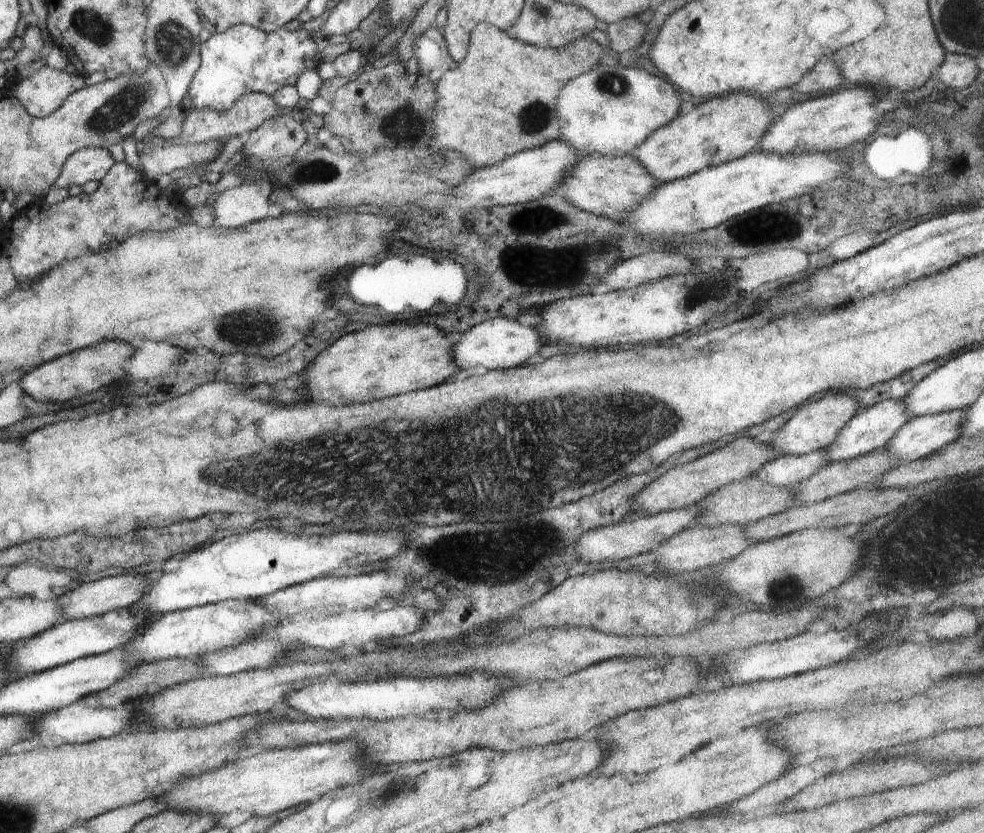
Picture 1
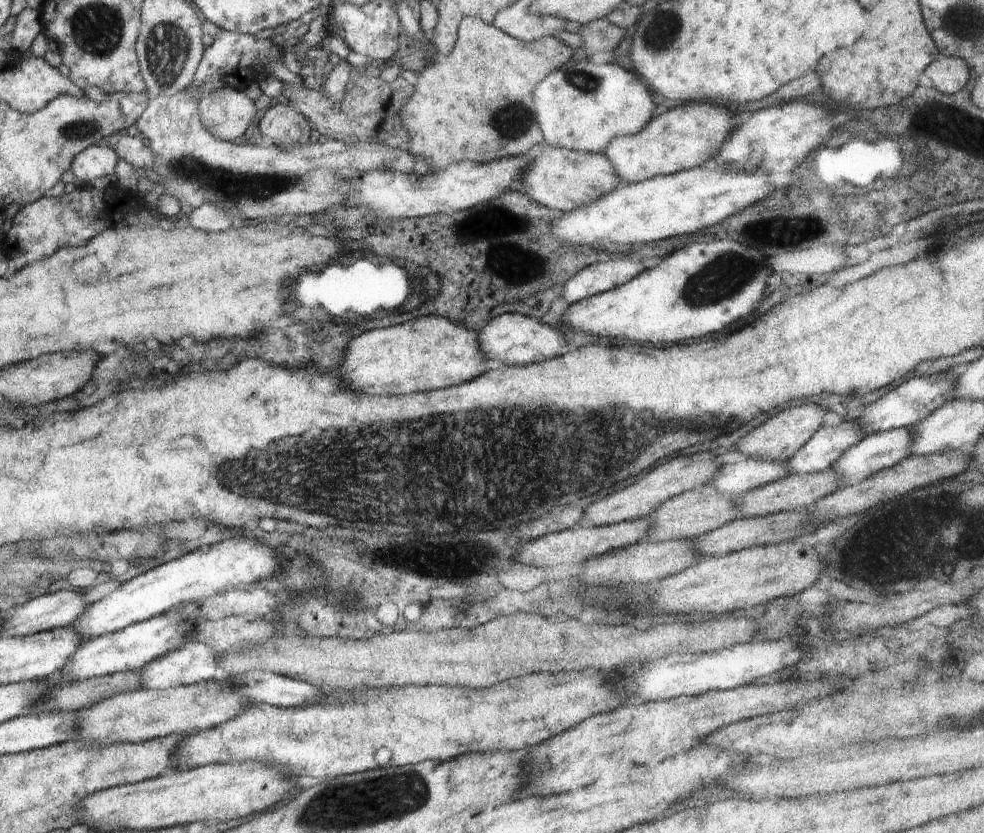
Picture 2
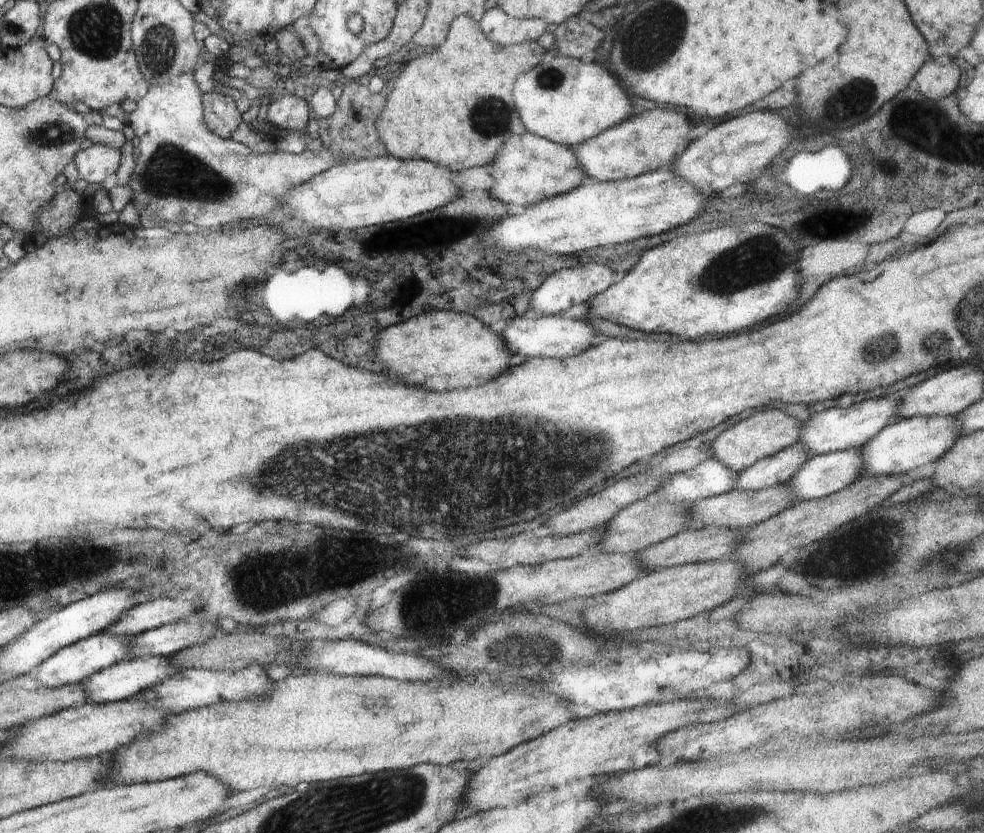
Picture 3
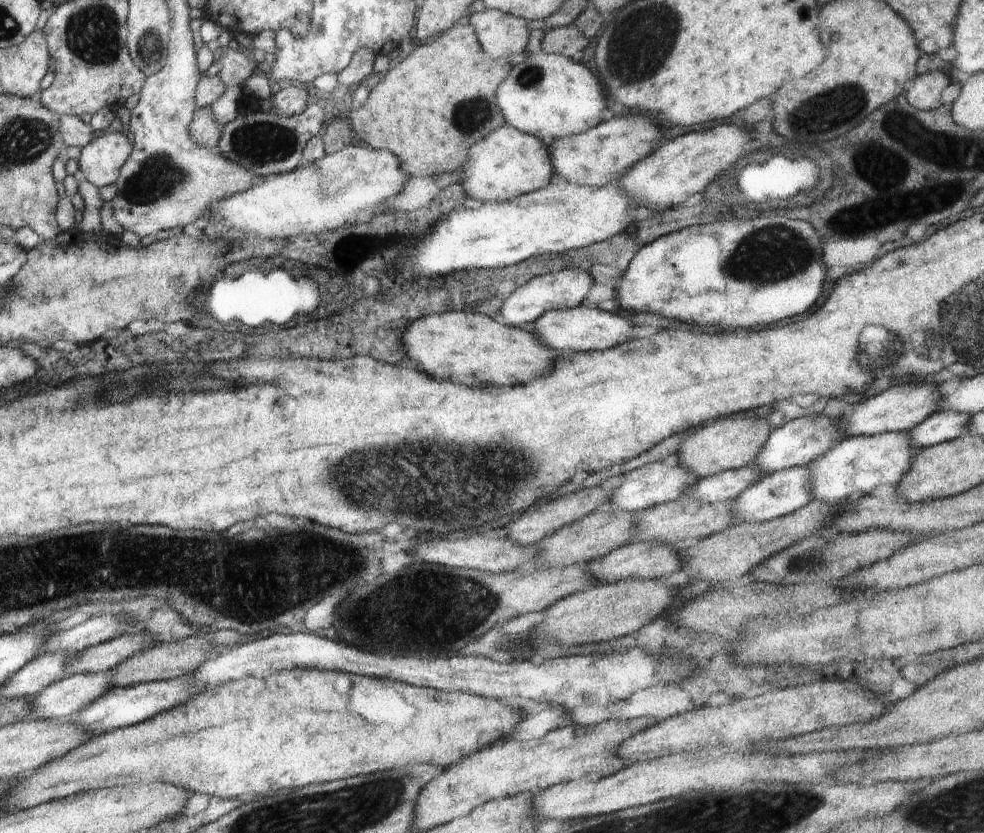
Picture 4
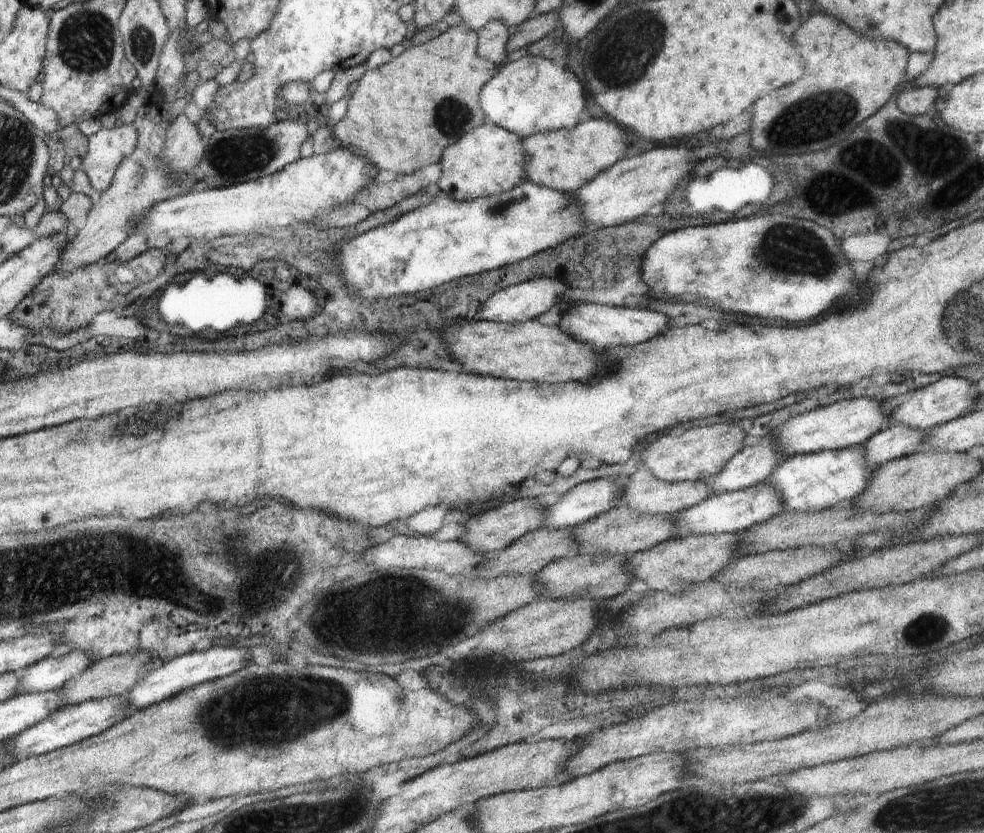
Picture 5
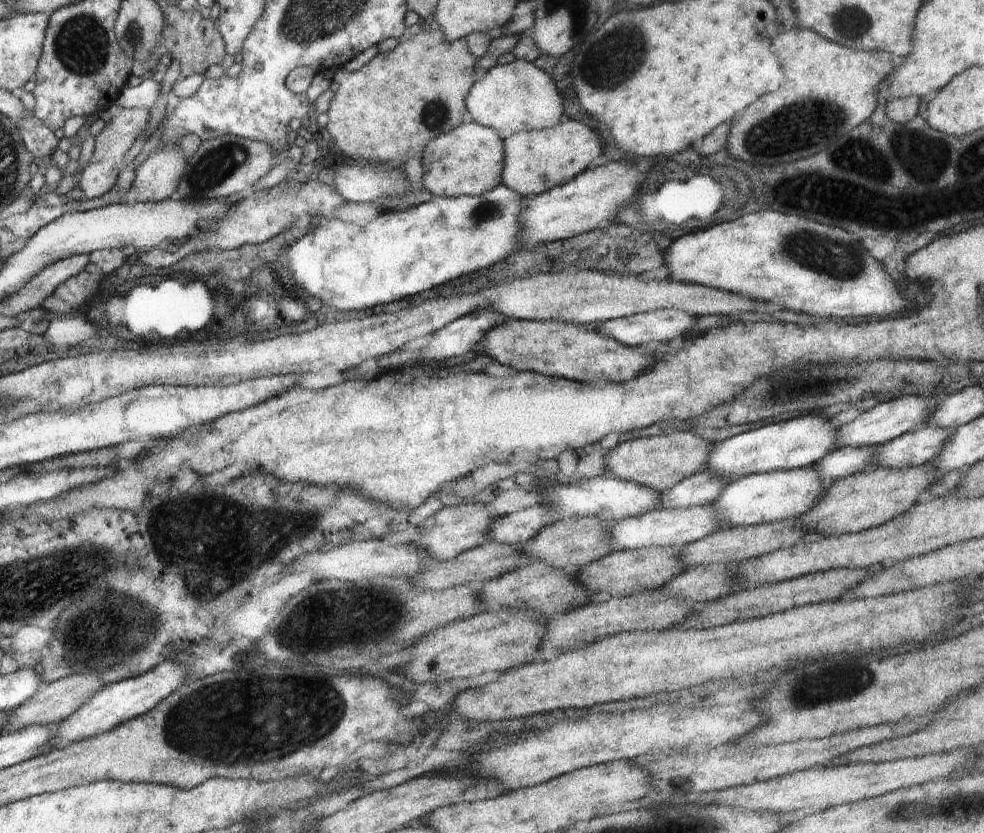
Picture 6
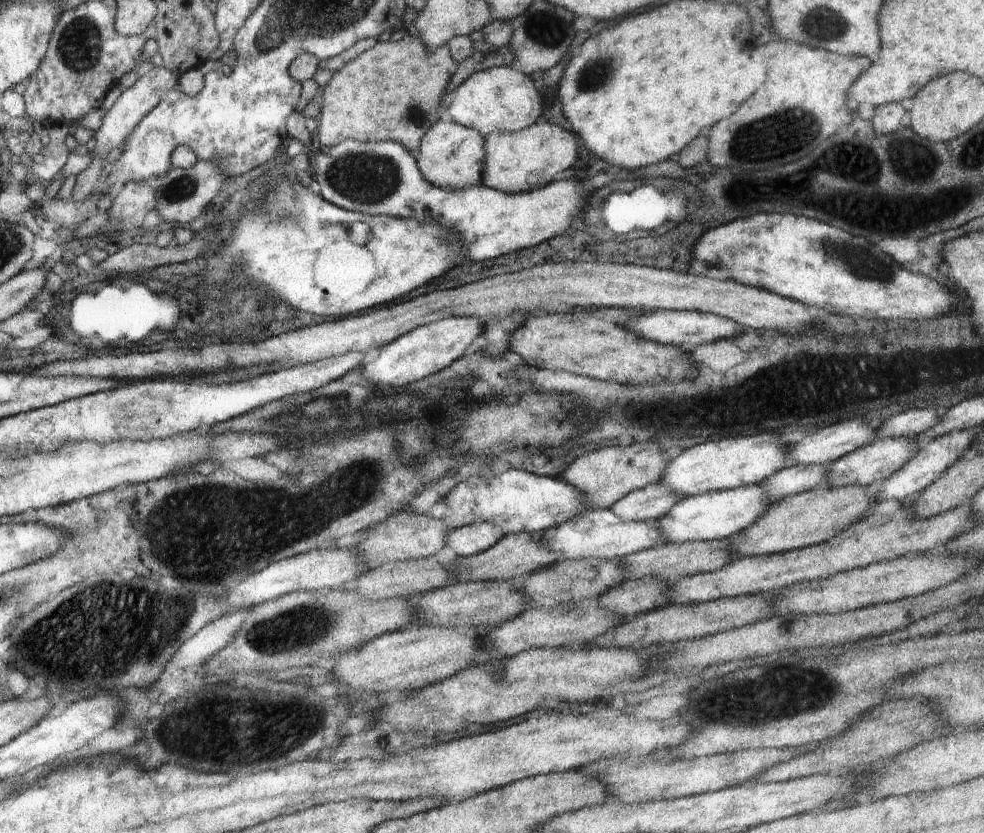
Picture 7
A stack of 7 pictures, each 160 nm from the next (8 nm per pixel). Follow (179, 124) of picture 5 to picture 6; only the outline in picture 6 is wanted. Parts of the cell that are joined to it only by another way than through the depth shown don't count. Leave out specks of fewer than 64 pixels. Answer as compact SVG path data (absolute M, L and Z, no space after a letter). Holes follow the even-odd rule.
M180 142L162 144L136 169L131 200L149 203L170 199L179 187L187 160Z

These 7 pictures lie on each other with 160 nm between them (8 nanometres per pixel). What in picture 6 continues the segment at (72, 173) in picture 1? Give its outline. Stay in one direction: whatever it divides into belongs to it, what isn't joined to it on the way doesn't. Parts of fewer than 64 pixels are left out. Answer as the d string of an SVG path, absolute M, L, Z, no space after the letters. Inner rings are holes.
M129 108L123 109L118 116L113 117L110 122L105 124L102 132L95 136L94 152L88 165L81 173L79 185L83 192L83 199L98 198L114 186L118 174L124 168L122 160L124 160L126 150L130 150L130 146L142 134L142 130L146 126L148 126L148 112L146 112L146 109Z

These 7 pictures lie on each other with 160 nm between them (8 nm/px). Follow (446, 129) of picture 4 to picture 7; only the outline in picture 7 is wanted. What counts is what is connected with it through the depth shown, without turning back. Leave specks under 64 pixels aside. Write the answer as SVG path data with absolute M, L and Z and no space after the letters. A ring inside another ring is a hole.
M405 35L398 42L378 40L370 50L344 64L321 89L318 146L332 148L346 139L390 140L418 154L422 136L439 120L439 110L447 102L443 95L458 65L446 45L427 50L420 36Z

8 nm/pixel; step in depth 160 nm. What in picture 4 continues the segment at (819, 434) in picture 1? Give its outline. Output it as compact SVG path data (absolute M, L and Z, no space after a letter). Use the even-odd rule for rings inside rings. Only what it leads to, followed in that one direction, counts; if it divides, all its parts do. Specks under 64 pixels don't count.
M730 416L720 418L714 424L696 430L696 432L682 438L678 452L676 452L678 462L682 468L692 472L696 478L754 465L762 446L766 444L767 435L772 430L773 428L770 428L770 424L767 424L764 417L748 418L748 416L742 416L742 418L737 418Z

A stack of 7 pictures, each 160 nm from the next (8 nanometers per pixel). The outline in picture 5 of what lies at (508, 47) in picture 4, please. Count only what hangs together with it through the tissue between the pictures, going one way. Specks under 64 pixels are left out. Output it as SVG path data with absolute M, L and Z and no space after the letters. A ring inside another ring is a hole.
M491 20L477 30L477 53L494 64L504 66L507 63L508 27L499 20Z

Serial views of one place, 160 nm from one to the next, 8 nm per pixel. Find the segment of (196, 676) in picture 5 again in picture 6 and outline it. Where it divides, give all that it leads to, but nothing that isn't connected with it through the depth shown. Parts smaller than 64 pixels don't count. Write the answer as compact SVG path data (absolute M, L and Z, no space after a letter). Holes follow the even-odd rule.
M165 660L154 665L140 676L124 679L114 684L106 684L90 700L87 700L78 708L74 714L58 723L59 729L55 733L53 748L63 747L71 742L102 734L131 718L146 714L171 692L186 683L186 678L188 678L186 665L178 661Z

